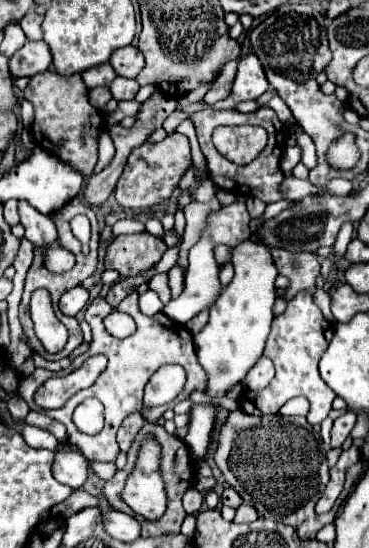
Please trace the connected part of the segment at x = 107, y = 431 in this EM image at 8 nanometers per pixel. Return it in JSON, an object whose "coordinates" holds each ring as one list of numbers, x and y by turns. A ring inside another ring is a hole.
{"coordinates":[[130,293,122,303,120,303,120,311,128,313,134,321,136,321,136,333,126,337,126,339,116,339,112,335,106,333,104,325,102,325,102,319,112,313,114,309,102,299,102,297,96,297,88,309,86,309,86,321,90,323,92,327,92,345,90,349,76,357,74,359,74,365,82,365,82,361,86,361,88,357,92,355,106,355,108,359,108,365,106,369,100,373,100,377,94,381,92,387,88,389,82,389,78,391,76,395,72,395,64,407,60,409,46,409,46,415,64,423,66,429,68,429,68,441,78,445,84,453,86,459,90,461,114,461,116,455,118,455,118,443,116,443,116,431,120,427,120,423,124,421,124,417,132,411,140,411,146,419,150,421,158,421,162,417,162,413,166,409,172,409,180,399,168,403,168,405,162,405,162,407,150,407,146,409,144,407,144,401,142,401,142,391,144,391,144,385,148,383,148,379,152,377,152,373,158,371,158,367,162,367,164,363,178,363,184,367,186,375,188,375,188,381,186,381,186,387,184,387,184,393,192,393,192,391,206,391,206,383,208,383,208,375,204,371,204,367,200,367,198,359,196,359,196,349,194,349,194,341,192,341,192,333,182,325,178,323,172,323,172,319,164,317,162,313,160,315,154,315,154,317,146,317,140,313,138,309,138,293],[82,397,96,397,102,405,104,405,104,429,100,435,84,435,82,431,76,429,76,425,72,423,72,409,76,409,76,405,82,401]]}

